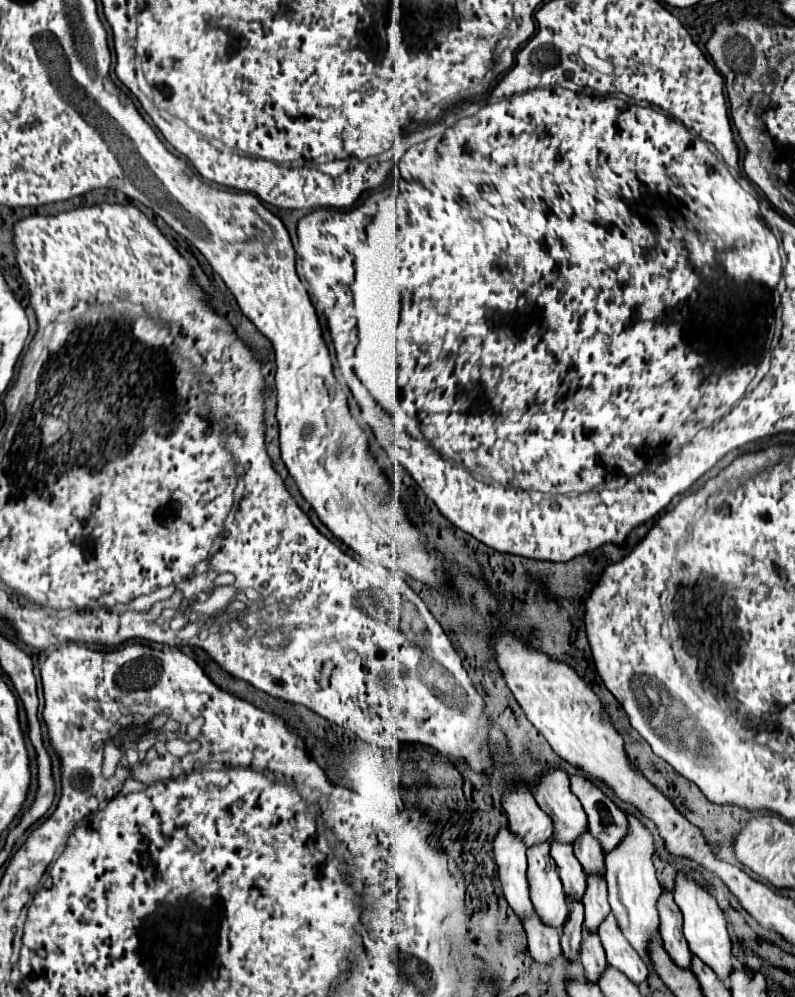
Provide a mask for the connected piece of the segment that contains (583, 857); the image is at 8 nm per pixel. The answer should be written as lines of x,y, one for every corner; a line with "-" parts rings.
590,831
574,843
574,855
582,863
586,873
604,873
604,851
602,845
590,837

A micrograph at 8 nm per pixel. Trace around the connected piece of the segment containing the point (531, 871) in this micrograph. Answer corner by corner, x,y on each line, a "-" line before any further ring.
538,843
526,851
528,857
528,883
530,883
530,901
534,903
536,913
546,925
562,929
568,917
568,901
558,877
558,867
550,857
550,843

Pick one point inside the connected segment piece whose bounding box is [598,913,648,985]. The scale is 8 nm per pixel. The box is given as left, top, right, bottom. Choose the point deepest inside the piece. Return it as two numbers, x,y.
620,955

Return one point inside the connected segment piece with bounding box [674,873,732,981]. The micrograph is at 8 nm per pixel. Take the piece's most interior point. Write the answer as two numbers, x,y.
704,925

